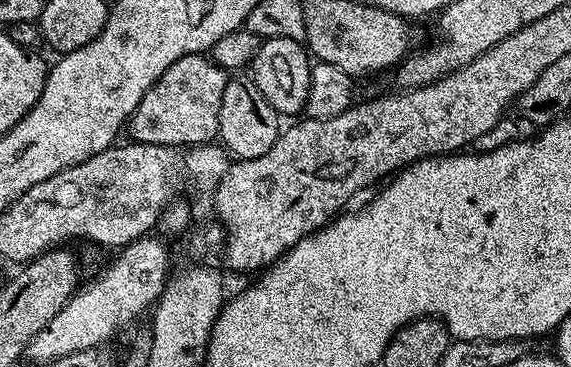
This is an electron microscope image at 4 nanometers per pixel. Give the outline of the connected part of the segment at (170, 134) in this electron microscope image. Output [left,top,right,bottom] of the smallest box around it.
[129,53,228,147]

